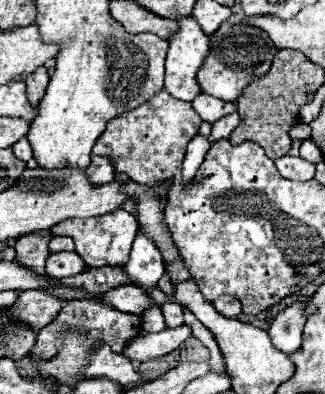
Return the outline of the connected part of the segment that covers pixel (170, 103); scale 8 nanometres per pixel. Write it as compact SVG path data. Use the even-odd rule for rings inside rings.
M161 90L139 108L113 118L95 142L93 154L115 156L113 162L117 172L129 176L137 184L155 188L161 182L173 180L181 174L185 148L189 140L197 134L201 122L203 120L197 116L197 112L193 112L191 102L181 102L173 98L167 90Z

